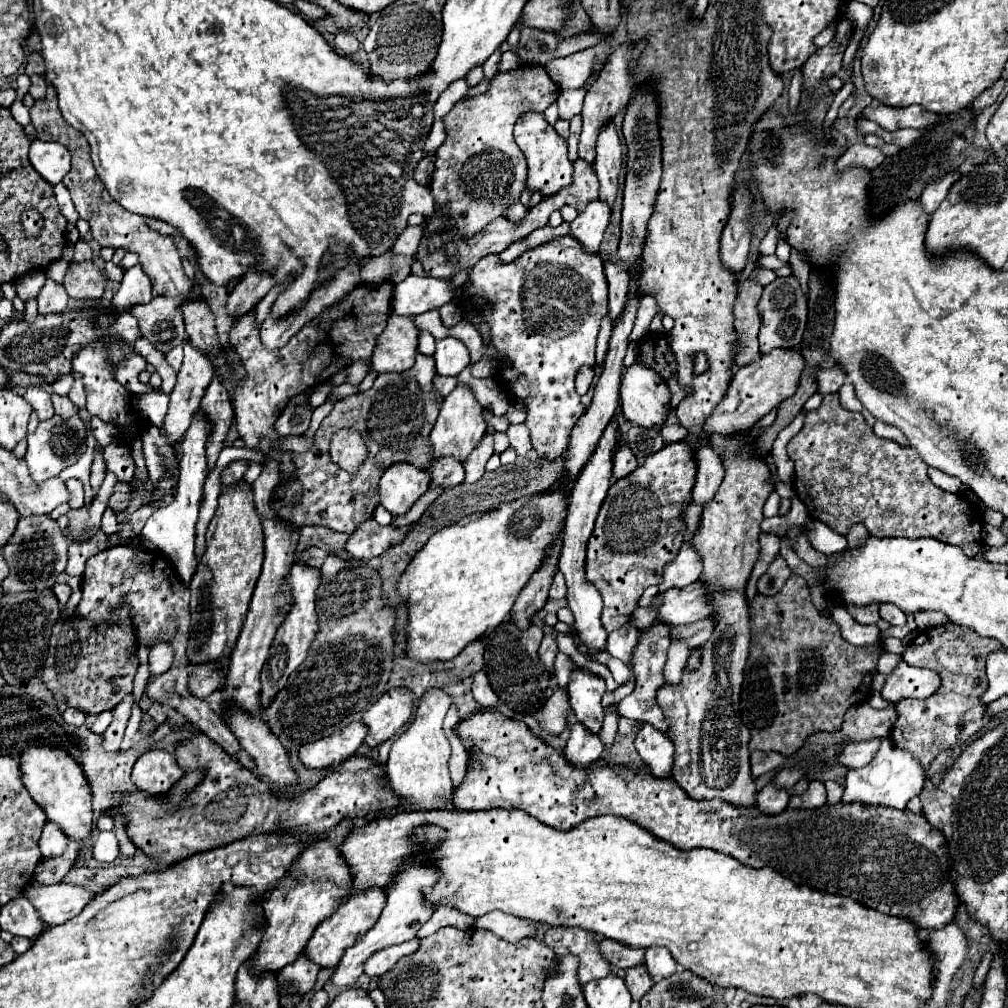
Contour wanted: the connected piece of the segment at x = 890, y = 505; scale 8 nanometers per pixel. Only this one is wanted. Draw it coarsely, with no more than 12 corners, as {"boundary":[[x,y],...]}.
{"boundary":[[825,395],[789,441],[795,491],[845,535],[981,553],[975,507]]}

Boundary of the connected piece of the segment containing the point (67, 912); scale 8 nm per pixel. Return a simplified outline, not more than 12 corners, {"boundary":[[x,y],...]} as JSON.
{"boundary":[[31,881],[23,895],[51,927],[79,915],[95,893]]}

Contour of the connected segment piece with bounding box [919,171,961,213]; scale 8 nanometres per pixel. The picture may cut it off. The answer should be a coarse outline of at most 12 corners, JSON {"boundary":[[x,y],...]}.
{"boundary":[[959,171],[931,181],[919,199],[933,213],[959,177]]}

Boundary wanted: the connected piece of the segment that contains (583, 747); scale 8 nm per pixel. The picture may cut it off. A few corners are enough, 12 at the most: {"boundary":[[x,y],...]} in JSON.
{"boundary":[[579,723],[571,725],[571,737],[563,749],[573,767],[593,765],[603,743]]}

